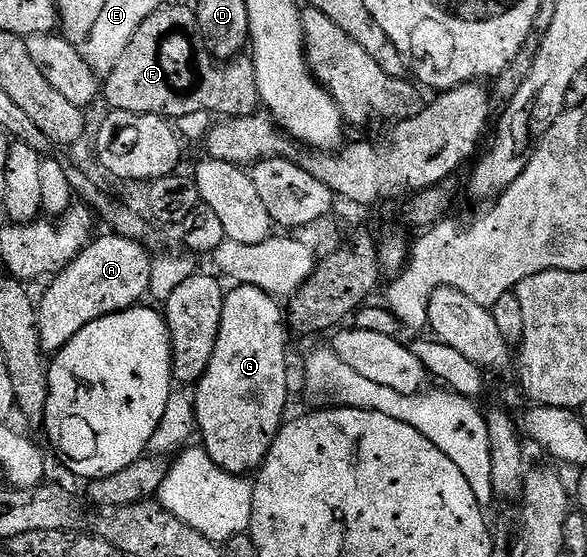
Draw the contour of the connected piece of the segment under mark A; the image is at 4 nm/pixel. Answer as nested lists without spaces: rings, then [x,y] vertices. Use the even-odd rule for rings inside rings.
[[[115,232],[107,233],[101,238],[93,237],[83,252],[47,283],[44,295],[38,298],[38,336],[45,355],[55,355],[71,338],[78,336],[86,324],[145,301],[153,255],[148,255],[143,241]]]

